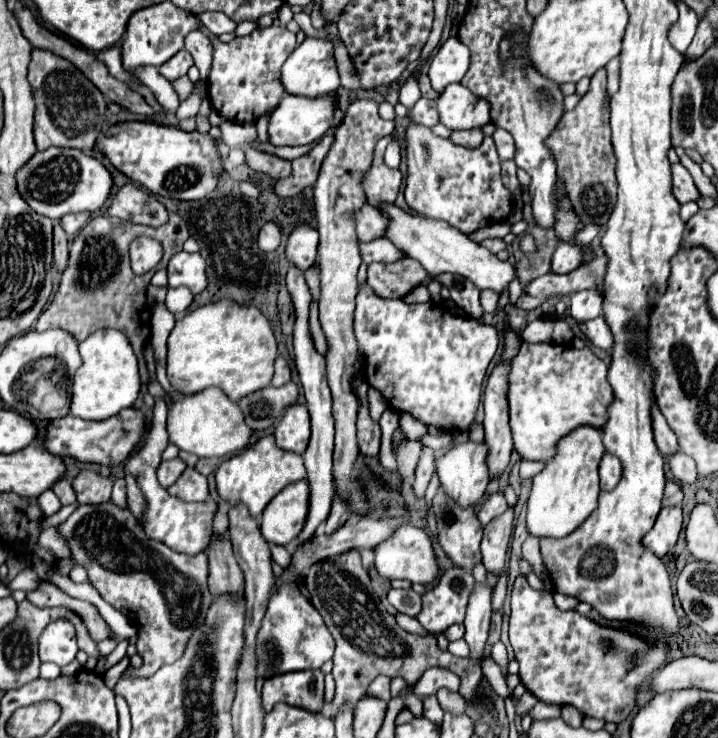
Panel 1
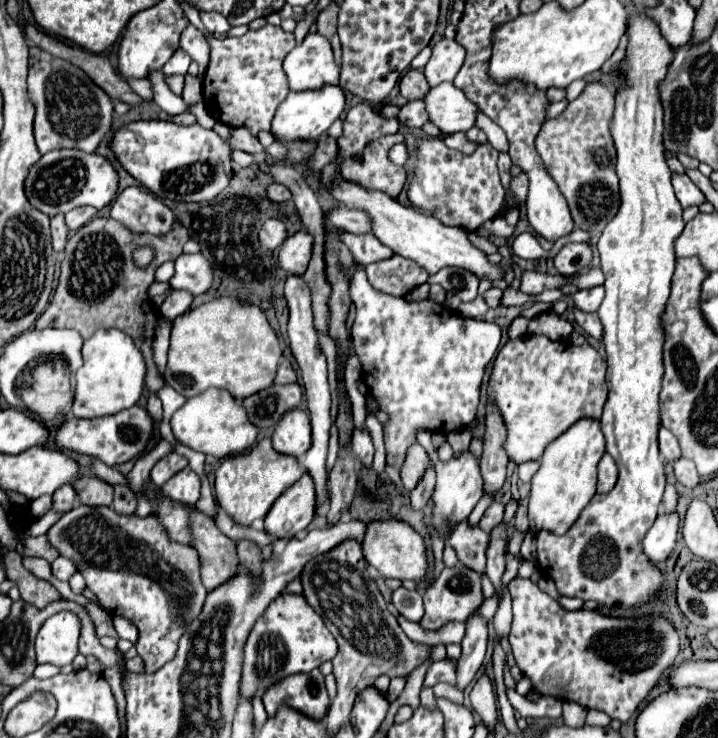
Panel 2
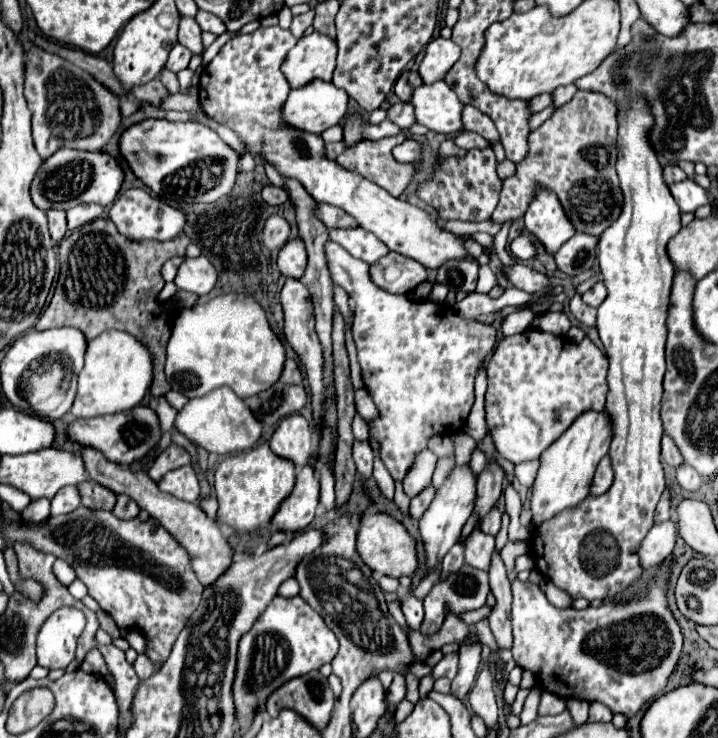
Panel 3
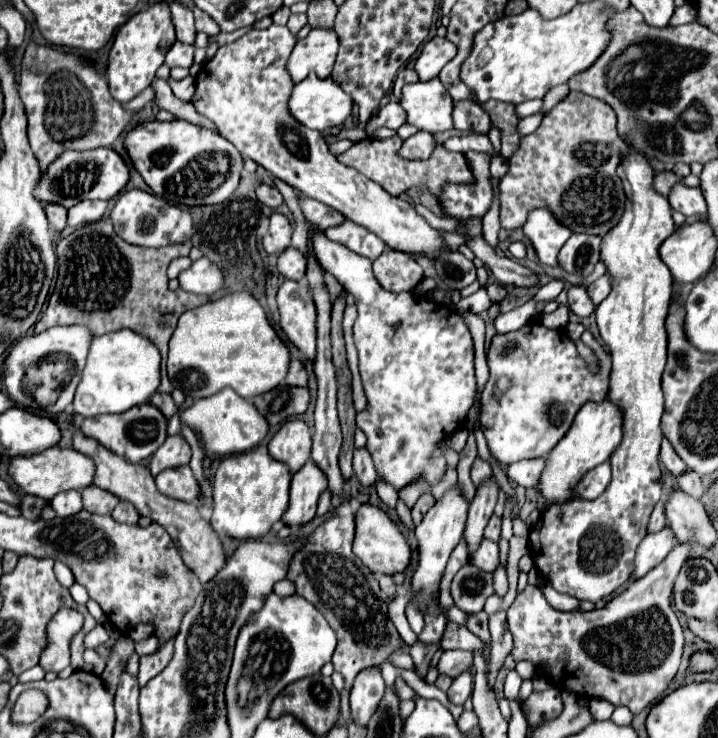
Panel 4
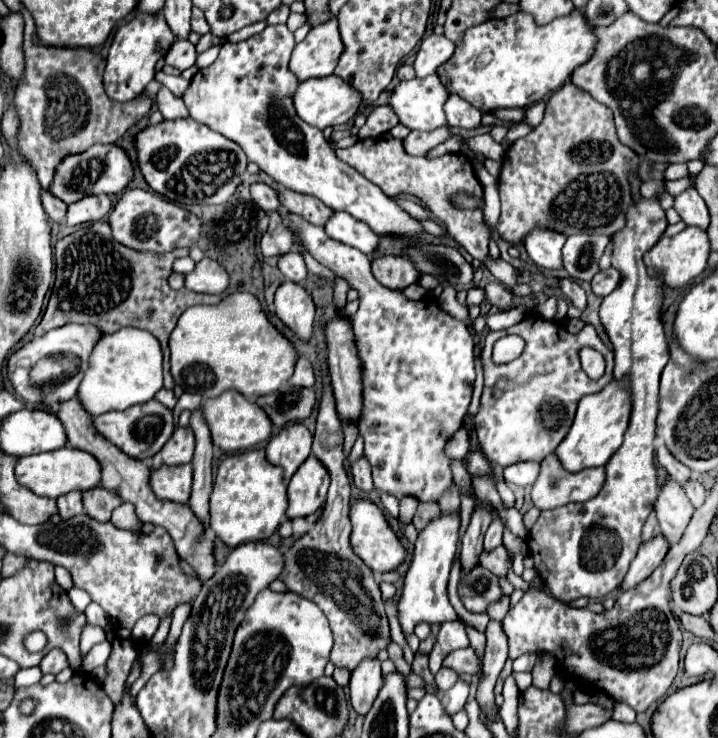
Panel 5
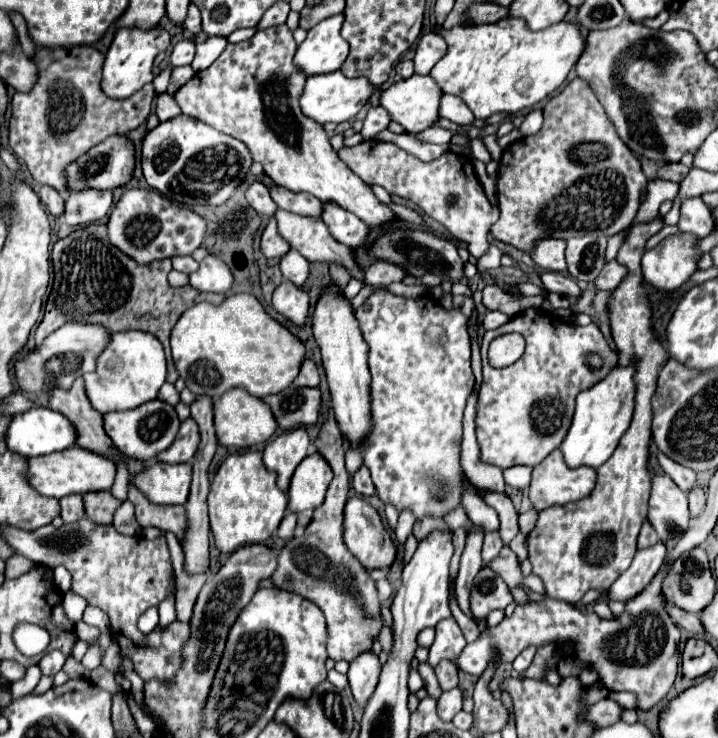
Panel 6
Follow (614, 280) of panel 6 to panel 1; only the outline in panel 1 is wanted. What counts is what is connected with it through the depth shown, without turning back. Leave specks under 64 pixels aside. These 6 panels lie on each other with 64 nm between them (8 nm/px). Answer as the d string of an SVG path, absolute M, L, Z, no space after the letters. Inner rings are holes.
M582 290L568 298L570 304L570 316L582 324L586 320L592 320L602 314L602 296L594 290Z

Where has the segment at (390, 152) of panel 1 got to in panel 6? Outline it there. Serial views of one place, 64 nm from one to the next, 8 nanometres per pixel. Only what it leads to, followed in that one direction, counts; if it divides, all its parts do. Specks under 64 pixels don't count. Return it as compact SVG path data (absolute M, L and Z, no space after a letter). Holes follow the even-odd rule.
M428 128L422 134L414 134L420 142L430 142L430 144L450 144L452 132L444 130L444 128Z

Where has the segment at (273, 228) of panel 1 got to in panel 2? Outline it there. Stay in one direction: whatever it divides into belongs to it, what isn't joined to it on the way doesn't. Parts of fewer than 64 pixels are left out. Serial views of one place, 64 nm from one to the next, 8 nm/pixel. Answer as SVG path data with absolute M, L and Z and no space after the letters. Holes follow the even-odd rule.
M266 220L260 230L260 244L268 250L276 250L286 240L286 228L280 220Z

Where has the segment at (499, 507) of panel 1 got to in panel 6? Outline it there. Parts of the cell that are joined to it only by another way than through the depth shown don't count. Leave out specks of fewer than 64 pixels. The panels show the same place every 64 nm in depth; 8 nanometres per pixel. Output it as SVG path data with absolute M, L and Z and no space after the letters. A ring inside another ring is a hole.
M486 532L484 536L484 548L482 548L482 558L484 562L492 560L500 550L502 550L502 538L500 538L500 532Z

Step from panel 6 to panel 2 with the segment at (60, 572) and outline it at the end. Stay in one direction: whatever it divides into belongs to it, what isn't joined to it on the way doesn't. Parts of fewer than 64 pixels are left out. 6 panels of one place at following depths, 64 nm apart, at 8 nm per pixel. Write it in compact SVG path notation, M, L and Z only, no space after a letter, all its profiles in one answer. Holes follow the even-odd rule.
M56 558L54 562L52 562L52 574L58 578L58 580L64 580L64 582L68 582L70 580L70 576L76 572L76 564L72 564L72 560L68 560L68 558Z

